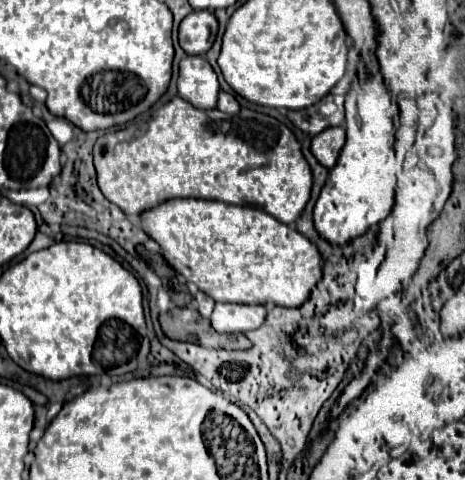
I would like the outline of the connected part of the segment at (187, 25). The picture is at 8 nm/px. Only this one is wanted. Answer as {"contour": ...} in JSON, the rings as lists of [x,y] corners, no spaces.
{"contour":[[[191,11],[179,25],[179,45],[187,55],[205,55],[213,41],[215,15],[211,11]]]}

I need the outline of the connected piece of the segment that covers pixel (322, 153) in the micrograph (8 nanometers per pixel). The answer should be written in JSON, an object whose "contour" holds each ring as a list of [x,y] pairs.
{"contour":[[[331,127],[331,129],[325,129],[323,133],[313,137],[311,153],[317,157],[317,161],[321,165],[331,169],[339,157],[339,151],[343,149],[343,145],[345,145],[345,129]]]}

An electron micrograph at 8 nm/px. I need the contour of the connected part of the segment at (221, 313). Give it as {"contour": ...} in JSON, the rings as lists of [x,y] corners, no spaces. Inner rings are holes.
{"contour":[[[217,303],[211,315],[211,325],[219,333],[245,333],[257,329],[265,321],[265,307]]]}

